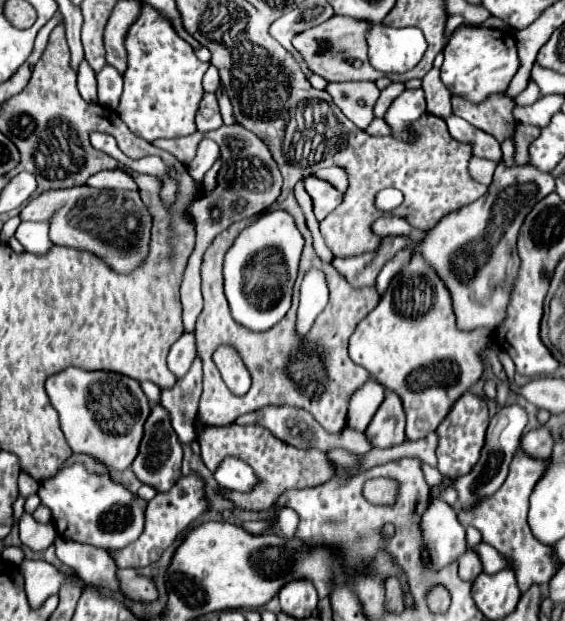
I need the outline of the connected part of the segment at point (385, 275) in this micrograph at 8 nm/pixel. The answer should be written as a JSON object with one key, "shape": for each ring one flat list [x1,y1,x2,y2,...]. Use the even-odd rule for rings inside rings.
{"shape":[[399,252,389,264,385,264,385,268,379,272,377,282,375,282,375,290,377,290,379,296,385,292,385,288,387,288,389,282,391,282,391,278,393,278,393,276,401,270,401,266,403,266,405,262,409,262,409,260,411,260,411,254,409,254,409,252]]}

